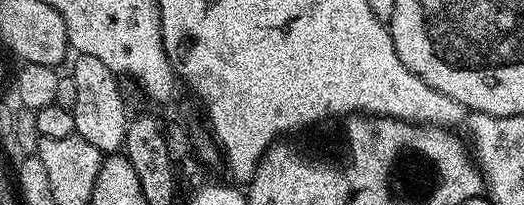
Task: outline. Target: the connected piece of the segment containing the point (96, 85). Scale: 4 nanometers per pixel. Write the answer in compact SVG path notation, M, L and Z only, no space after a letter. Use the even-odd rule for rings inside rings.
M77 54L74 59L71 77L75 80L75 133L87 140L87 144L95 144L102 155L118 153L124 147L125 129L131 121L130 115L125 115L125 98L117 83L120 82L118 75L95 56Z

